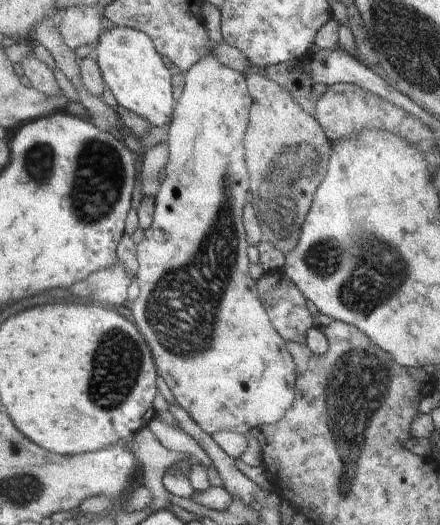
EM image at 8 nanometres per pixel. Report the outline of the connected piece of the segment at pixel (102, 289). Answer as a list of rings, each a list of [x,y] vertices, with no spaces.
[[[115,264],[110,269],[91,274],[87,280],[75,283],[67,290],[72,296],[92,300],[94,304],[121,306],[129,304],[127,290],[133,280],[129,279],[121,266]]]

